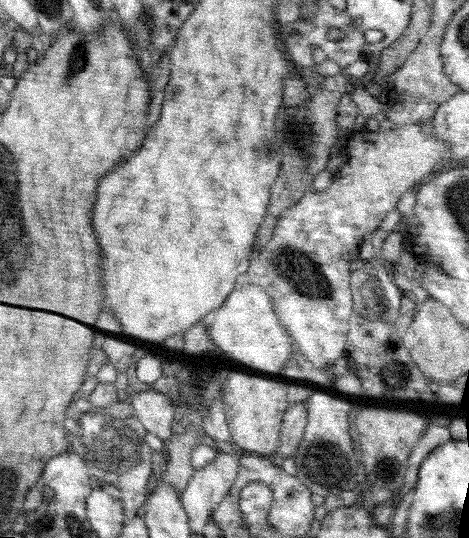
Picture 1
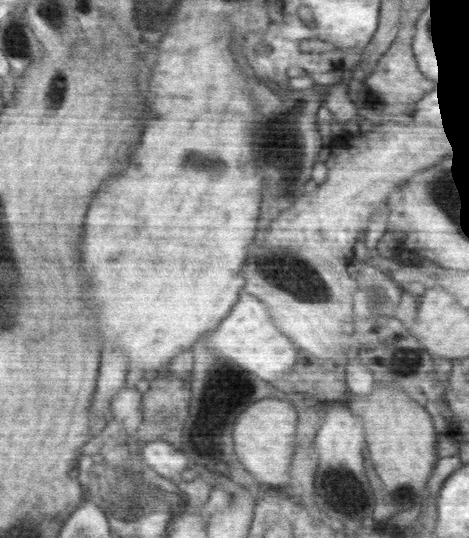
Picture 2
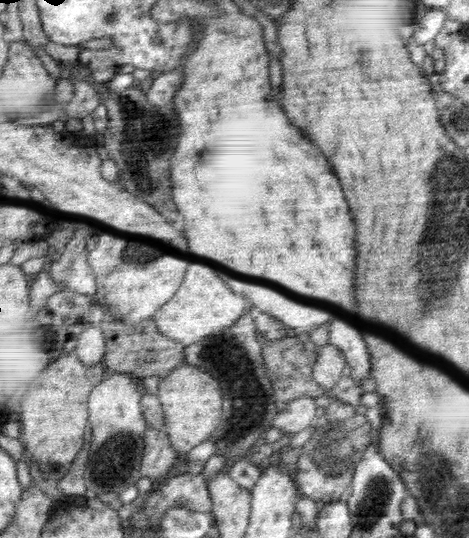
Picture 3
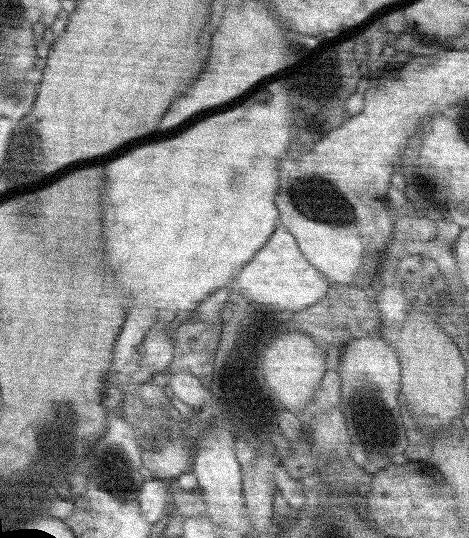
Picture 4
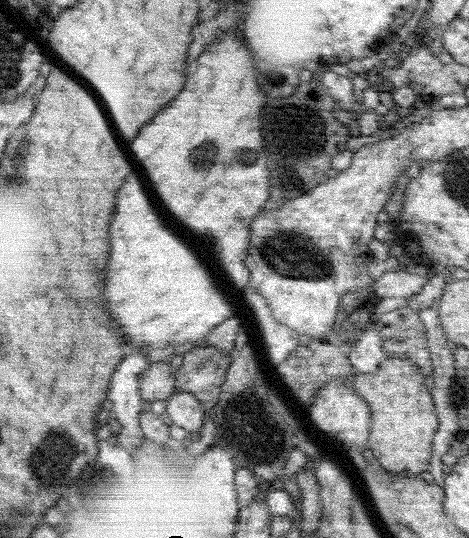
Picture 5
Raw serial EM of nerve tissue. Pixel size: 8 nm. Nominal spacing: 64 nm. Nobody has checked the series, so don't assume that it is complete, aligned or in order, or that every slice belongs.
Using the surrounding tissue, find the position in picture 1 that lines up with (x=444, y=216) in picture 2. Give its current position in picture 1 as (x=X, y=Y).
(x=452, y=222)

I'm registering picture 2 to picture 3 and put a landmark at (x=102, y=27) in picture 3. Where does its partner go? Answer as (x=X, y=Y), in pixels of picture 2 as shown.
(x=317, y=31)

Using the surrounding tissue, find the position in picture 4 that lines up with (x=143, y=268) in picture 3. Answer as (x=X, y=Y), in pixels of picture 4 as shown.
(x=338, y=235)

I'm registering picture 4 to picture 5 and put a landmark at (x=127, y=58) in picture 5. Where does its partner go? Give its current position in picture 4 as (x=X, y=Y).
(x=151, y=30)

